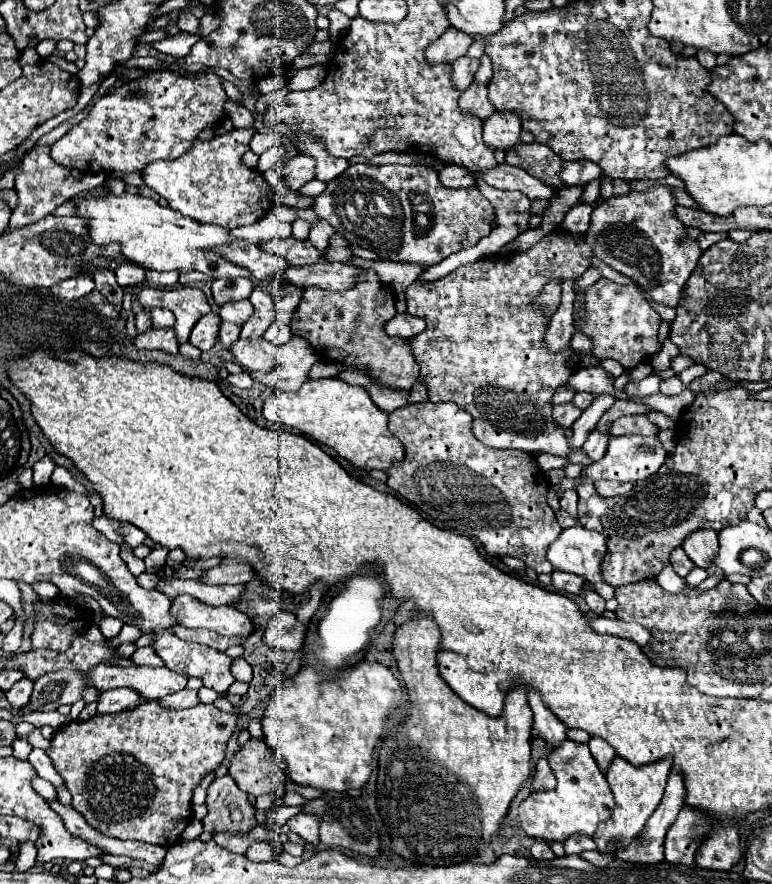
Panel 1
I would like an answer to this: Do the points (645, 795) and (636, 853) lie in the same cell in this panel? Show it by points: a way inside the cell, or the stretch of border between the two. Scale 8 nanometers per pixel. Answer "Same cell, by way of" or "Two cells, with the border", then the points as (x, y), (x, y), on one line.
Two cells, with the border (616, 856), (619, 849), (627, 848), (634, 842), (647, 824), (647, 821), (651, 818), (651, 815), (655, 812), (655, 809), (659, 806), (672, 770)

